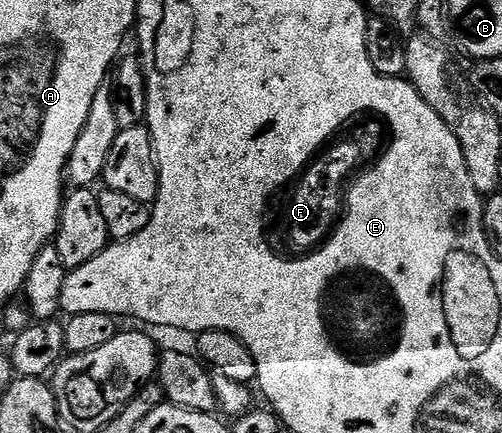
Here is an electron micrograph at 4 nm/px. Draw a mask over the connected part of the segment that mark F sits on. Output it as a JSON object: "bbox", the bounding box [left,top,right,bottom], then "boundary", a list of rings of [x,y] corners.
{"bbox":[260,111,396,265],"boundary":[[[362,111],[329,130],[328,142],[320,145],[308,162],[299,165],[284,185],[273,185],[267,191],[260,217],[266,255],[291,265],[323,255],[344,227],[346,201],[396,152],[395,138],[388,121],[372,111]]]}

